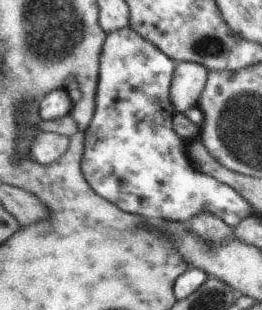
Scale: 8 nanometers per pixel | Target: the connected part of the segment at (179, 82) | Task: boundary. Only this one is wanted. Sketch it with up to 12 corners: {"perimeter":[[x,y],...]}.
{"perimeter":[[177,62],[169,87],[178,113],[194,107],[208,70]]}

